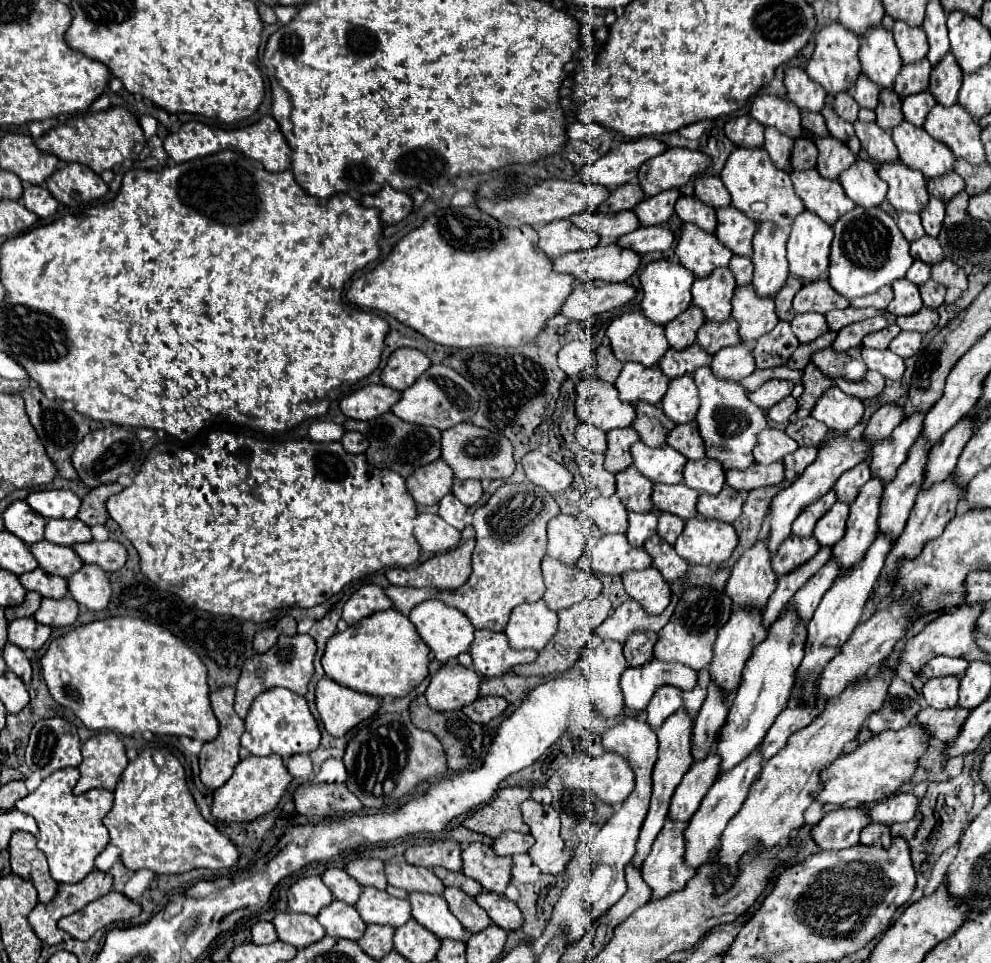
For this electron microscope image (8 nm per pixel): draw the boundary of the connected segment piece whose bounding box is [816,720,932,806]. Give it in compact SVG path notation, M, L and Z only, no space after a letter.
M916 720L902 730L884 730L874 734L854 752L836 758L836 762L822 770L820 776L824 780L824 788L820 794L816 794L816 800L836 806L856 806L860 802L880 802L894 796L898 788L916 774L920 756L926 754L930 738L932 732Z

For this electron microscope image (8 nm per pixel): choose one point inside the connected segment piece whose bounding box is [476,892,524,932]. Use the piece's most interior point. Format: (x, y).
(502, 912)

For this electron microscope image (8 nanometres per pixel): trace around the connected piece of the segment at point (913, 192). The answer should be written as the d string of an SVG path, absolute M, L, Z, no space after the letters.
M890 162L880 166L878 176L888 184L888 202L898 212L920 214L930 200L926 190L926 178L902 162Z

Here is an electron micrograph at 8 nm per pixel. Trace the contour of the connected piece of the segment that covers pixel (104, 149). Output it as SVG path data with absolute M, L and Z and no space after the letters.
M112 106L106 112L82 114L82 118L70 118L54 126L36 140L36 146L42 152L56 154L64 162L80 162L90 166L96 174L102 174L104 170L112 170L116 164L122 164L126 158L134 160L146 146L146 136L132 112L122 106Z

